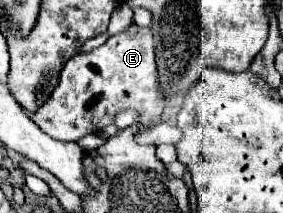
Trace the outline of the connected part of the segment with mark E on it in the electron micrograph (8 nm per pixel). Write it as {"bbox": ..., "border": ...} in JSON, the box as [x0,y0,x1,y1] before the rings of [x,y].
{"bbox":[33,24,167,142],"border":[[[135,24],[125,32],[111,36],[103,46],[75,54],[61,70],[59,82],[61,84],[53,90],[51,98],[33,114],[33,120],[45,134],[65,142],[77,142],[81,136],[113,124],[115,114],[127,108],[141,112],[141,124],[157,124],[167,106],[167,100],[157,88],[159,80],[151,28]]]}

